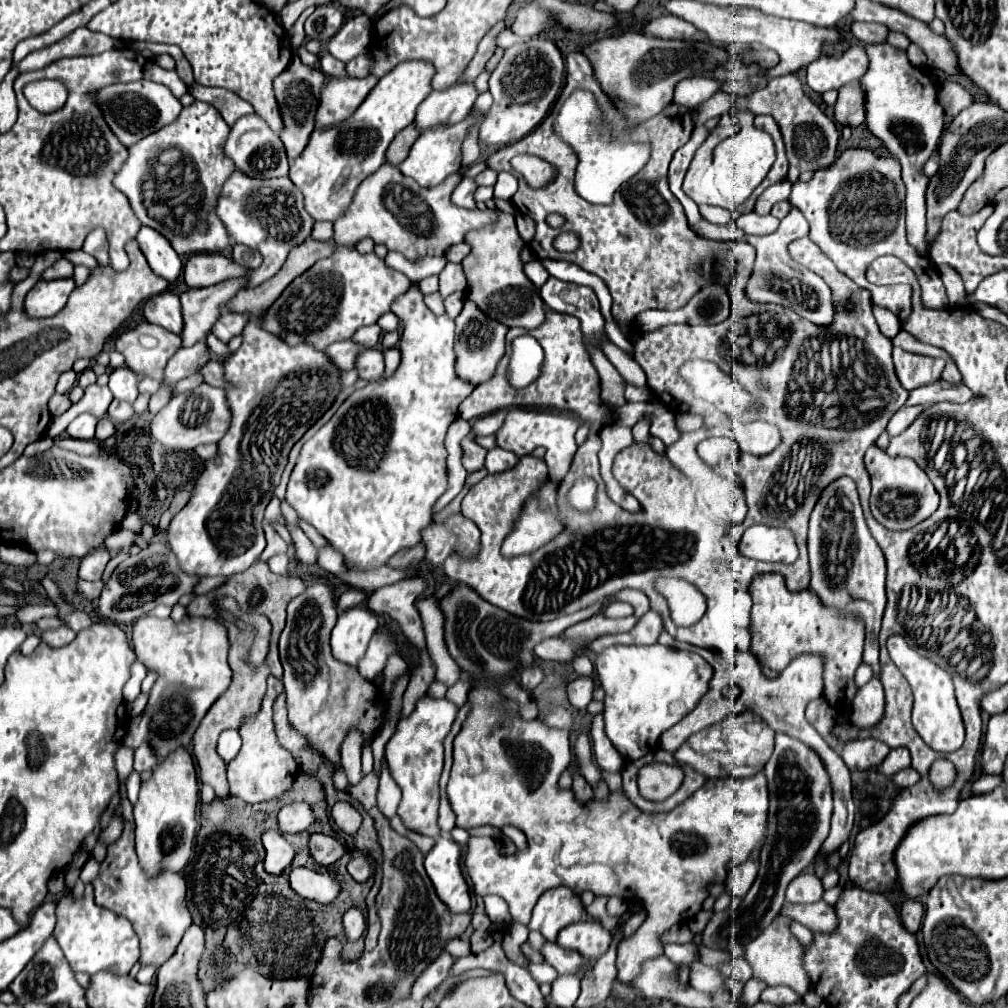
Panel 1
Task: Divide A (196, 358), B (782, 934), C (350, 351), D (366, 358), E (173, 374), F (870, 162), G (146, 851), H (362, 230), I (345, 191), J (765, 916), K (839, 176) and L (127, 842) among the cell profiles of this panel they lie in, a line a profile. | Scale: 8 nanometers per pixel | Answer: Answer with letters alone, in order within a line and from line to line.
A E
B
C
D
F K
G
H
I
J
L

